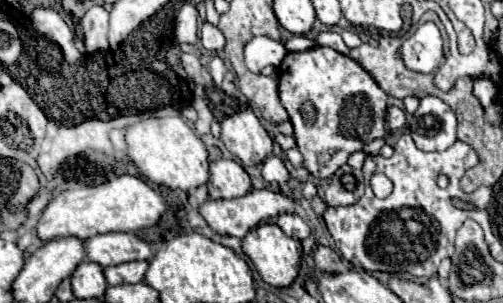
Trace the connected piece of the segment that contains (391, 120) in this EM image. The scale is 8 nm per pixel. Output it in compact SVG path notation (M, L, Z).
M390 106L388 108L388 126L390 126L390 130L400 130L404 126L404 122L406 122L404 110L400 110L396 106Z

